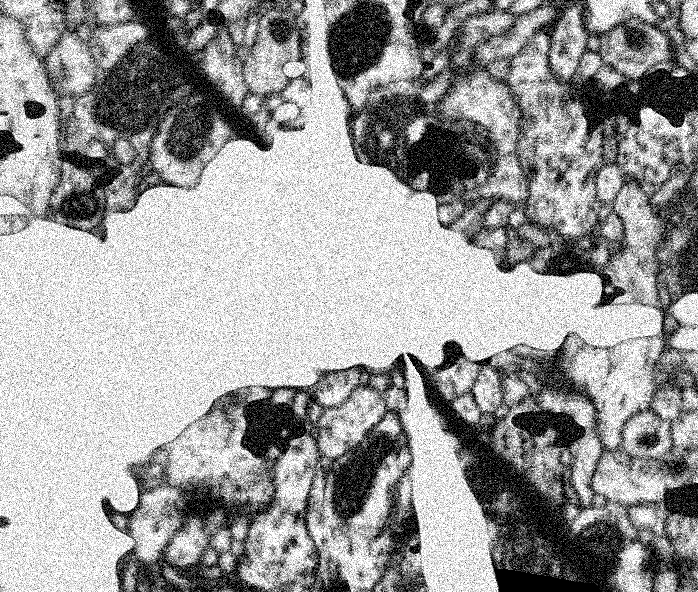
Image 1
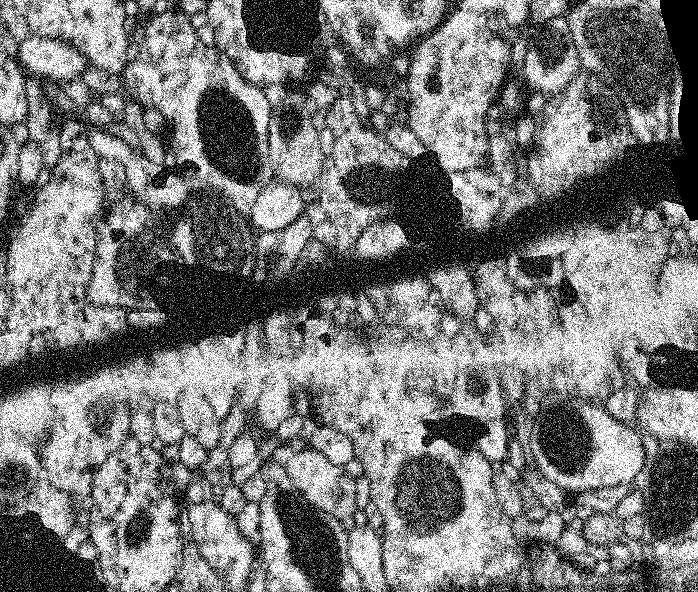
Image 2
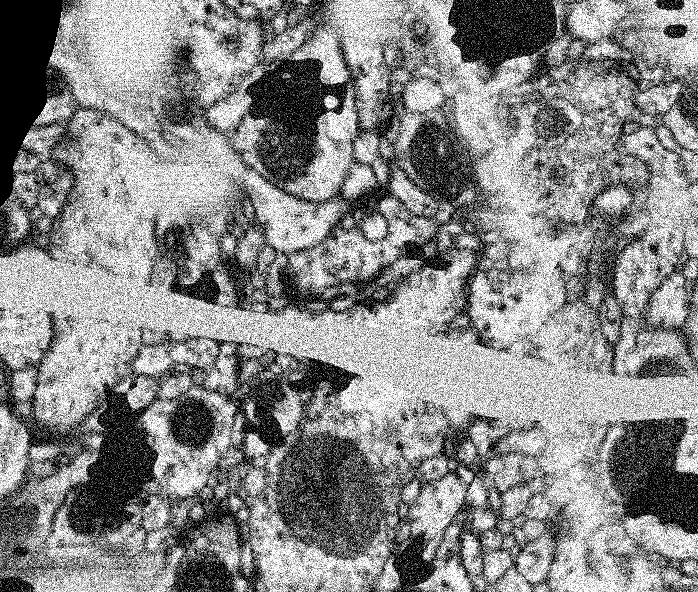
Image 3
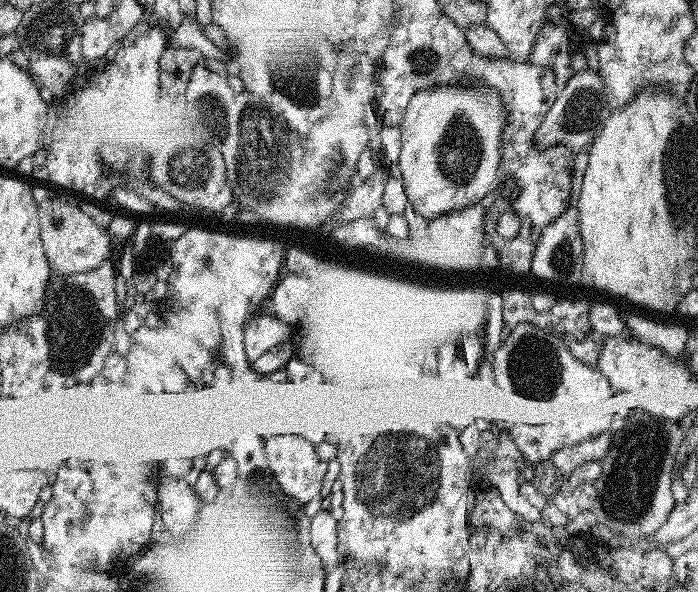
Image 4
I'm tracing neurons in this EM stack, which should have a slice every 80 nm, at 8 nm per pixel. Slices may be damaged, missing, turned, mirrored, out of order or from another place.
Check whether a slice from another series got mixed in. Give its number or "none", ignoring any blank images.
none

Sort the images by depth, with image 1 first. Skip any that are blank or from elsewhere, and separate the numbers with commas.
1, 2, 4, 3

